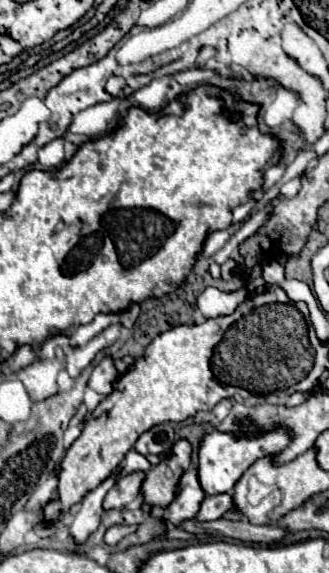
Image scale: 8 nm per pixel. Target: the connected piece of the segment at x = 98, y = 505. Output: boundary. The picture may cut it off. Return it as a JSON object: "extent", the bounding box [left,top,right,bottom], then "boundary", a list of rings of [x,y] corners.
{"extent":[68,477,116,545],"boundary":[[[108,477],[104,483],[100,483],[94,491],[90,491],[82,499],[82,507],[80,507],[78,515],[72,519],[72,523],[68,527],[68,535],[74,539],[76,545],[82,545],[98,529],[100,517],[104,513],[104,509],[102,509],[104,495],[108,493],[108,489],[112,489],[114,483],[116,483],[116,479]]]}

